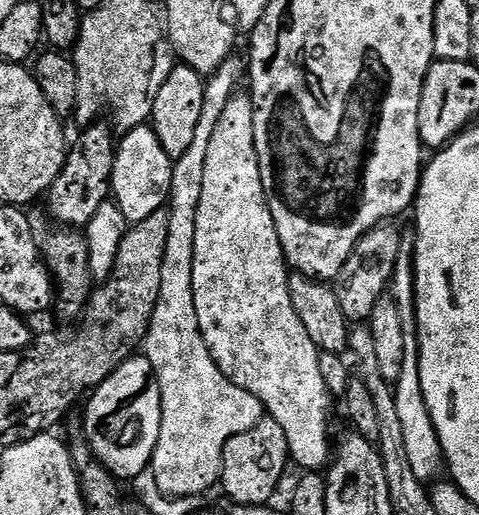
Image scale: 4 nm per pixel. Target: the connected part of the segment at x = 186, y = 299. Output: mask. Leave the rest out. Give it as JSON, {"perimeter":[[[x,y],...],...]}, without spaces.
{"perimeter":[[[238,56],[227,58],[215,74],[209,75],[208,81],[205,83],[206,91],[204,92],[204,108],[200,112],[200,124],[196,124],[196,132],[192,136],[192,144],[188,144],[181,154],[177,155],[174,162],[174,171],[172,172],[172,188],[170,189],[170,200],[168,209],[170,211],[170,219],[168,220],[168,244],[164,248],[164,268],[160,272],[160,296],[156,304],[156,312],[150,321],[150,327],[146,333],[144,343],[144,357],[151,362],[154,369],[156,380],[159,382],[160,396],[162,397],[162,419],[160,420],[160,438],[155,446],[153,458],[150,461],[149,469],[156,472],[156,484],[160,488],[162,494],[166,494],[170,498],[196,498],[205,495],[205,490],[210,490],[219,485],[222,477],[222,453],[228,444],[228,440],[232,440],[232,436],[240,436],[240,432],[248,432],[248,428],[252,428],[264,416],[262,402],[256,400],[256,396],[252,396],[248,391],[240,389],[236,384],[232,384],[224,376],[224,372],[220,372],[220,368],[216,364],[216,360],[212,360],[208,344],[204,340],[204,336],[200,332],[200,324],[196,316],[196,300],[194,299],[194,285],[192,284],[192,264],[194,263],[194,237],[196,236],[196,208],[200,204],[200,188],[204,188],[204,160],[208,160],[208,144],[212,140],[212,134],[216,132],[216,124],[220,121],[220,115],[224,113],[224,108],[228,108],[228,100],[232,100],[235,94],[239,93],[241,84],[248,74],[248,66],[245,61],[242,62]]]}

